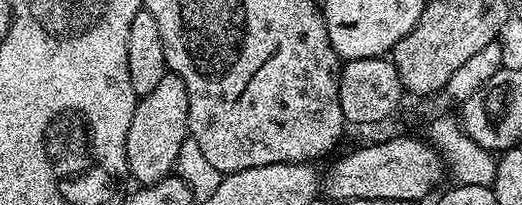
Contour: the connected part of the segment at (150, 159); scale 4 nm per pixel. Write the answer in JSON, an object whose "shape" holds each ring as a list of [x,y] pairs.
{"shape":[[[174,74],[161,78],[161,83],[150,94],[138,97],[133,122],[129,122],[127,139],[127,171],[139,186],[156,184],[172,175],[181,146],[189,138],[189,94],[185,82]]]}

